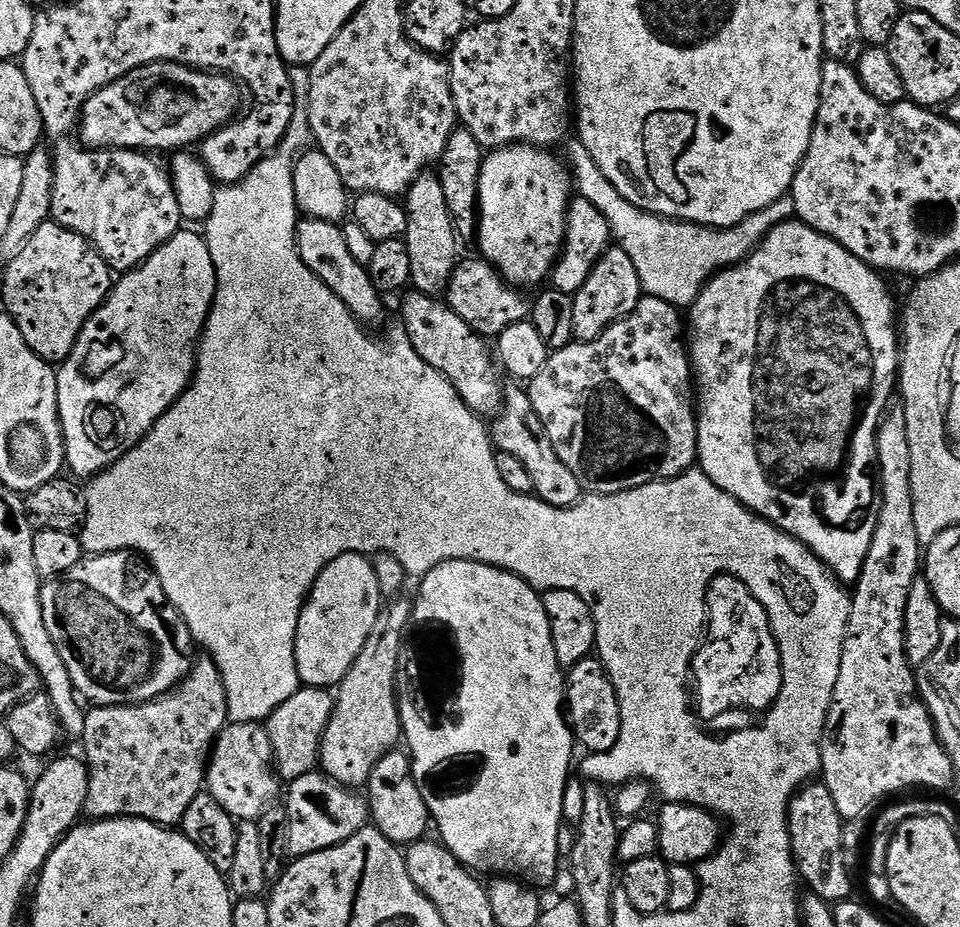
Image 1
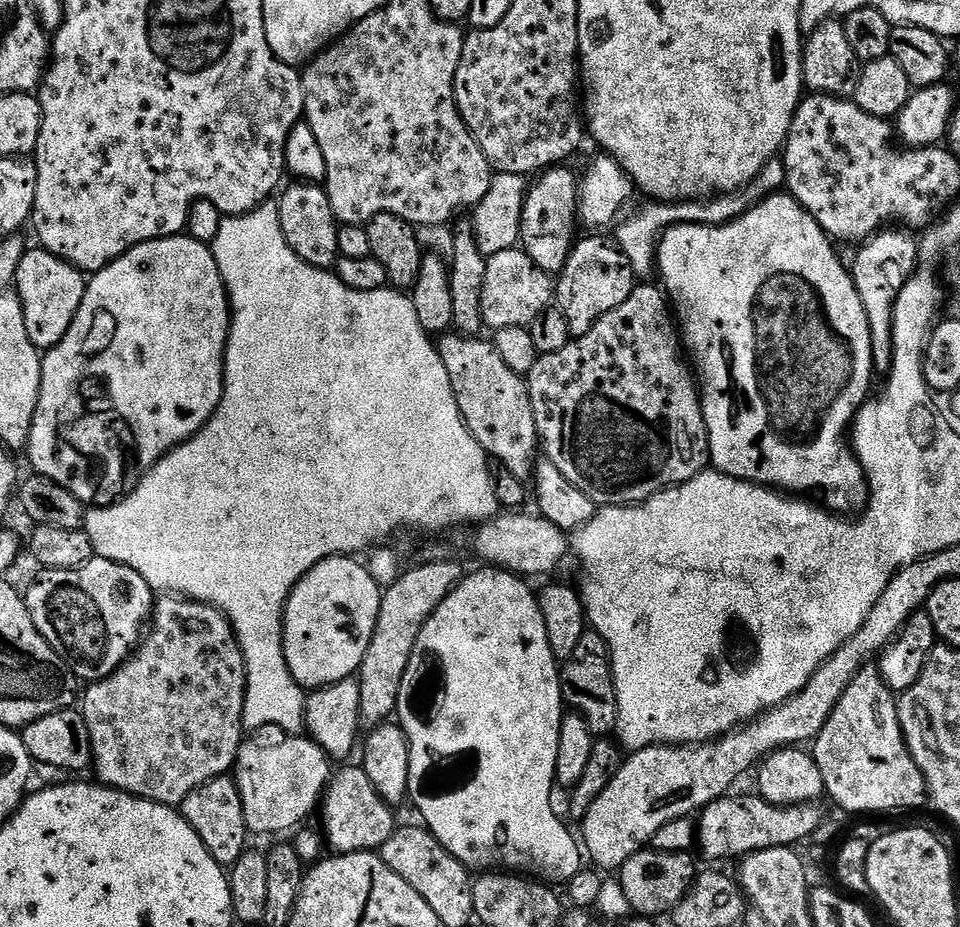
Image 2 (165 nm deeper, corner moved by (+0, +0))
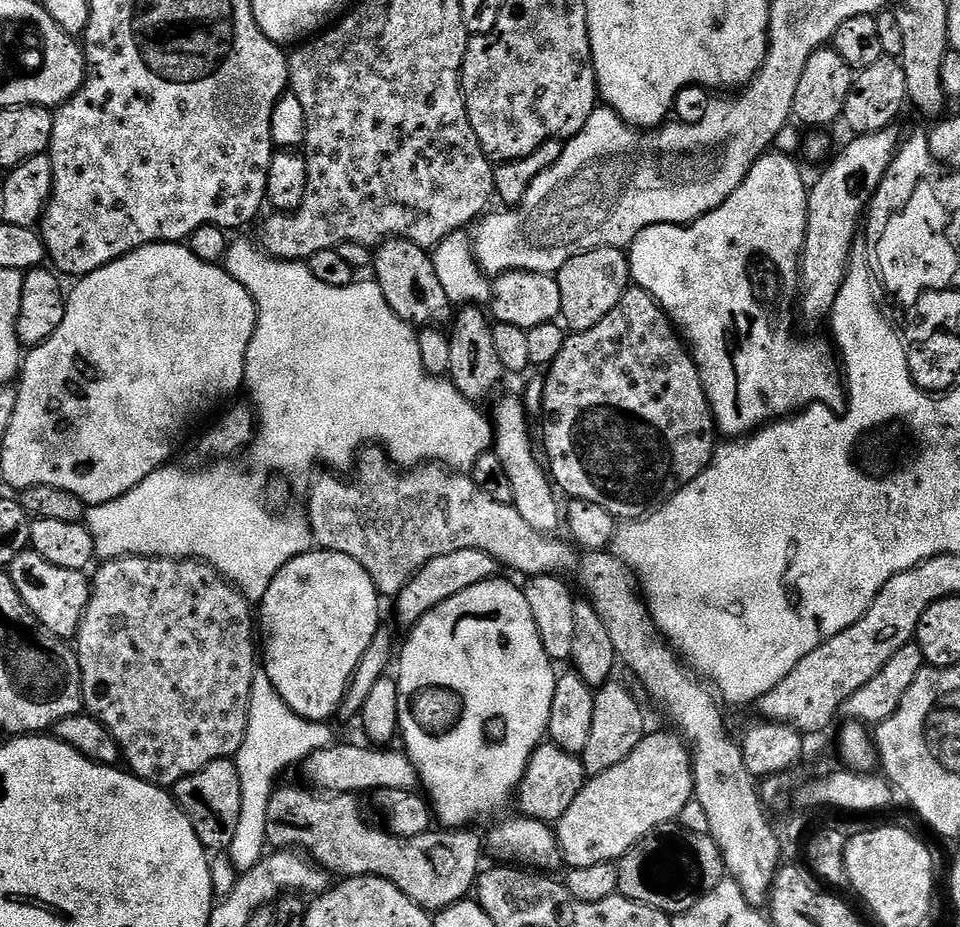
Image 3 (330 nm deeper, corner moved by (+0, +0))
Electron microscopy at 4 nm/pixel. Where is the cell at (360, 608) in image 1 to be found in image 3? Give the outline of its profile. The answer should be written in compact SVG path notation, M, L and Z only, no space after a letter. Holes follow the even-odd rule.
M309 550L296 556L290 562L286 562L286 566L282 566L282 570L278 570L274 582L270 582L270 588L258 601L258 632L262 637L262 672L263 675L270 678L270 682L274 686L274 690L278 690L282 702L286 702L286 706L290 706L290 710L294 710L296 716L301 716L304 720L328 722L331 721L330 718L335 712L341 711L344 696L348 693L348 684L352 680L353 674L356 673L356 667L360 665L360 659L366 653L366 648L372 646L377 639L375 636L376 631L380 628L380 603L382 603L382 597L377 592L370 574L366 574L366 570L362 570L362 566L358 566L358 562L354 562L354 558L346 558L346 554Z

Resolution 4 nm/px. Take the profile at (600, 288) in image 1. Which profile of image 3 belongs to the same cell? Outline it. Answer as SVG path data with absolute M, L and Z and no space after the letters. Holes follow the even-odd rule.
M599 248L583 252L570 258L570 262L566 262L566 266L562 266L560 271L555 273L555 278L558 282L558 291L562 293L560 320L563 327L569 333L585 332L590 330L590 326L598 326L598 322L602 322L602 318L606 318L606 314L610 314L610 310L614 310L614 306L618 306L622 294L628 291L630 287L628 257L618 248Z

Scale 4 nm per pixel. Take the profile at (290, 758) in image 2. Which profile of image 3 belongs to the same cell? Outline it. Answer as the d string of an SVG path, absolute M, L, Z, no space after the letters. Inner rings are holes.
M337 742L326 750L318 750L314 754L306 757L302 765L304 776L309 780L307 783L313 789L319 790L324 794L335 794L338 792L351 792L353 794L375 793L377 789L389 788L390 790L413 791L414 788L414 769L412 759L403 751L384 752L388 750L377 750L375 747L359 748L356 744L343 744Z

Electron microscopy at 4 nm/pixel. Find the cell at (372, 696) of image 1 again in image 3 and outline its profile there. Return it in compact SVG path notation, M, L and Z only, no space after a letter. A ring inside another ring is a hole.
M454 550L454 554L442 554L426 562L426 566L422 566L422 570L418 570L418 574L414 574L414 578L410 578L410 582L406 582L406 586L394 598L397 622L404 630L410 630L422 617L430 614L434 606L446 602L446 598L454 598L454 594L462 594L462 590L478 586L478 582L497 579L496 571L496 559L482 550Z

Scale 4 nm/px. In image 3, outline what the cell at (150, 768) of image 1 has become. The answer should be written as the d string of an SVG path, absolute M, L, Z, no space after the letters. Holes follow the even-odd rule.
M119 556L117 560L105 560L99 566L101 568L97 570L96 577L91 577L88 604L84 607L84 617L74 637L74 651L80 658L84 708L87 715L96 719L116 739L127 771L139 780L172 790L182 778L198 774L202 766L210 766L210 762L235 757L246 738L252 683L258 674L258 636L254 631L254 608L240 589L233 588L221 572L214 570L214 566L205 564L203 560L163 556Z

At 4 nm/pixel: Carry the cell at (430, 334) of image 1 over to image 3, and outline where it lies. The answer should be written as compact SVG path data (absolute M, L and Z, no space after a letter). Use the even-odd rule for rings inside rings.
M516 396L502 397L497 402L496 409L490 412L490 423L494 433L494 451L502 461L506 475L510 477L510 486L514 490L512 504L518 514L522 514L522 519L527 525L534 526L534 530L545 534L559 533L559 528L560 531L562 528L562 504L556 501L553 481L546 475L542 464L540 469L540 464L536 461L532 436L528 433L528 412L524 409L523 402Z

